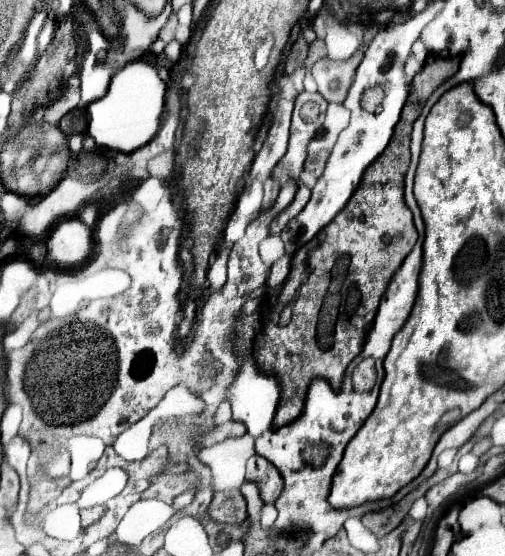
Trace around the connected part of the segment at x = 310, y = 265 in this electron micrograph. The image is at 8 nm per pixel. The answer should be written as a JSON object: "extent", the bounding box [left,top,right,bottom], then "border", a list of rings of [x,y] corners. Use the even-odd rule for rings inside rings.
{"extent":[254,59,456,429],"border":[[[436,59],[414,77],[410,99],[416,99],[416,105],[404,105],[394,137],[384,153],[366,169],[346,207],[318,237],[296,251],[290,275],[284,281],[276,303],[262,313],[262,327],[254,337],[254,359],[262,373],[274,373],[276,379],[280,379],[282,391],[274,429],[288,425],[302,415],[312,379],[326,379],[332,389],[338,391],[346,367],[360,355],[380,299],[388,289],[388,281],[400,269],[404,257],[412,251],[418,239],[412,213],[404,203],[404,175],[410,163],[408,145],[412,123],[422,113],[422,107],[434,89],[454,73],[456,61]],[[288,303],[292,303],[290,323]]]}

